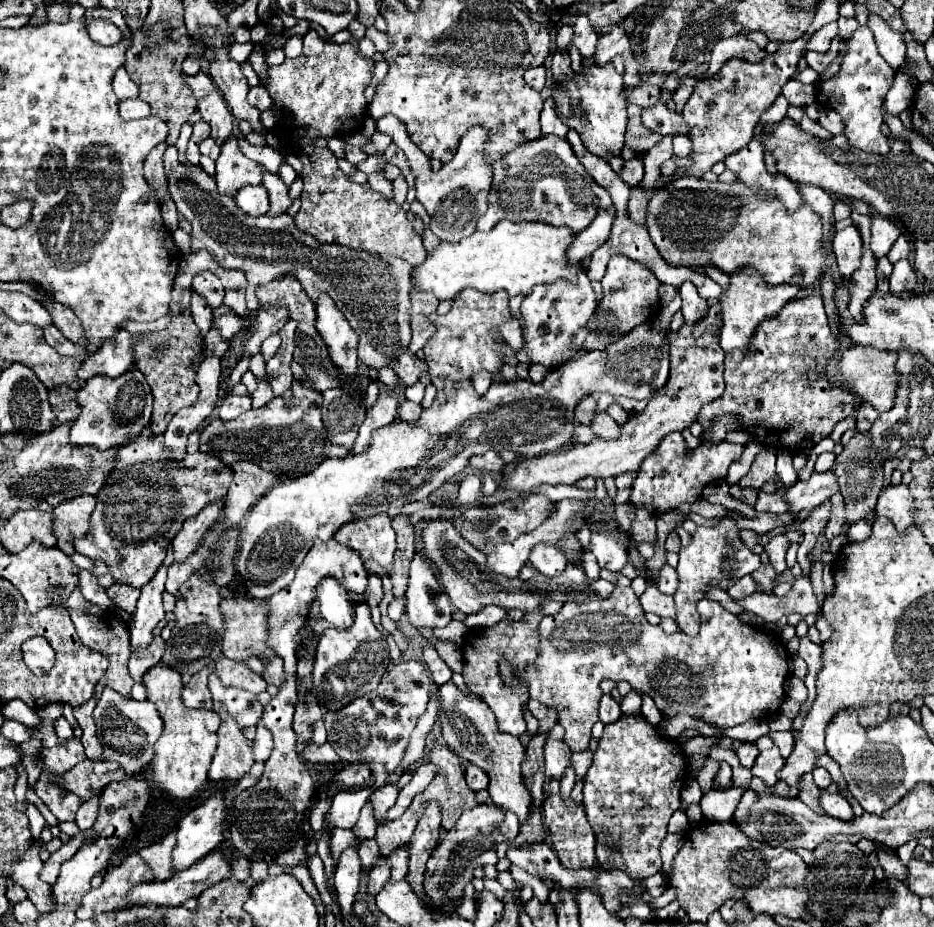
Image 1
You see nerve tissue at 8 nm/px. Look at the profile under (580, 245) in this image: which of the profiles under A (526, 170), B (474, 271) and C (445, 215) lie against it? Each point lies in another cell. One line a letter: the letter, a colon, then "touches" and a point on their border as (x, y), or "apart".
A: touches (594, 219)
B: touches (565, 254)
C: apart

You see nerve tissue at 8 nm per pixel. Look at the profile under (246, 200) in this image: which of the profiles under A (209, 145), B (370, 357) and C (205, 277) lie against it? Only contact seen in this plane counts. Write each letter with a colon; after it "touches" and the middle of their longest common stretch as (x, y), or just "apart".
A: apart
B: touches (246, 212)
C: apart

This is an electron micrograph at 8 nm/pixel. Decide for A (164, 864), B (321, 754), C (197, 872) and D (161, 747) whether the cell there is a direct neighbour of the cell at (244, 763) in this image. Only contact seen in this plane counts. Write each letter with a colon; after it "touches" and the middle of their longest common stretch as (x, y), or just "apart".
A: apart
B: apart
C: apart
D: touches (214, 752)

